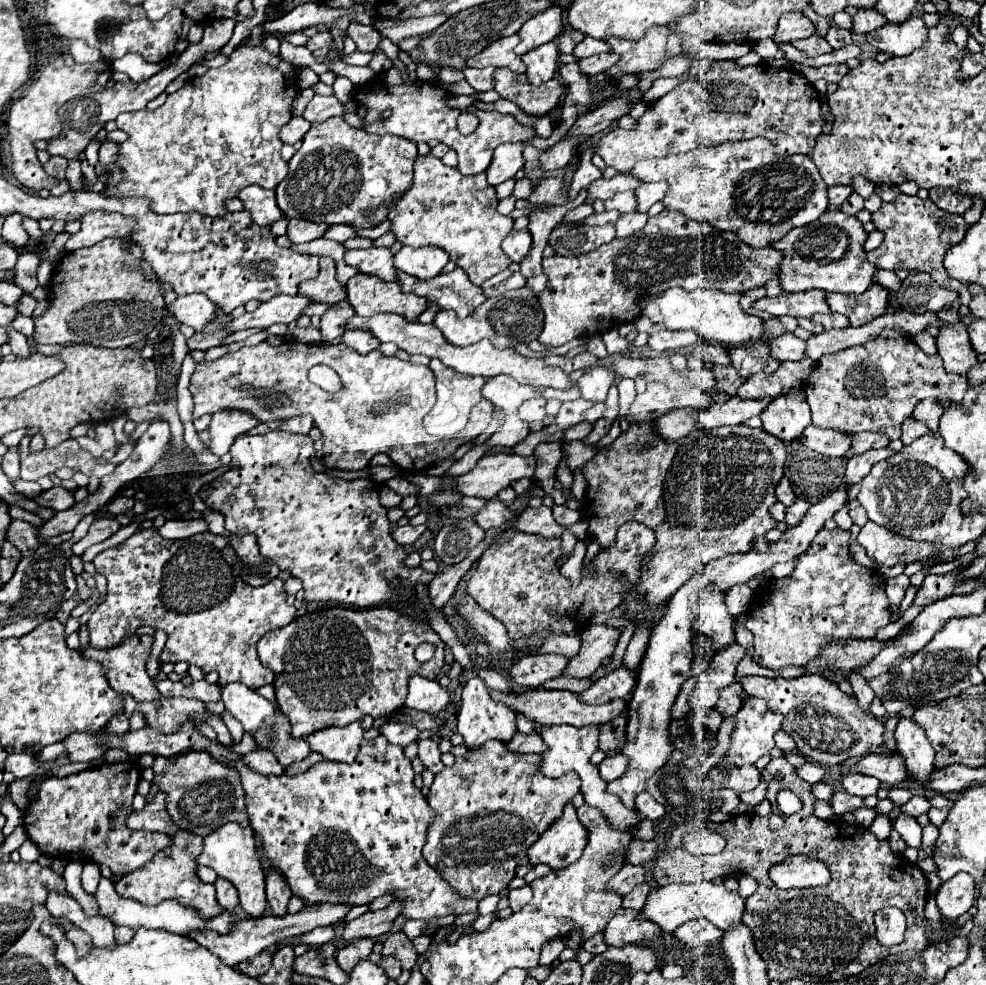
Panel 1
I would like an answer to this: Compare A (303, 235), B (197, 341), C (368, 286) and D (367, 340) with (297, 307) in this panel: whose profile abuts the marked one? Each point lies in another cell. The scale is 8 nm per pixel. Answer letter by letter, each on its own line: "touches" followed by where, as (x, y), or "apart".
A: apart
B: touches (223, 328)
C: apart
D: apart

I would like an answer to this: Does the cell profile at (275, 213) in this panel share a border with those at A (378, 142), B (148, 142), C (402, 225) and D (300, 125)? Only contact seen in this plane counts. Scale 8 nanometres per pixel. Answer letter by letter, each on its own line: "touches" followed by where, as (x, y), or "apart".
A: touches (278, 204)
B: touches (254, 184)
C: apart
D: apart

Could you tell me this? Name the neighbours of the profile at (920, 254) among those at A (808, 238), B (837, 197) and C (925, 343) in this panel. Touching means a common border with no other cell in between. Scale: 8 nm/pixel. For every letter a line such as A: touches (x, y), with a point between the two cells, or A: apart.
A: touches (870, 261)
B: apart
C: apart

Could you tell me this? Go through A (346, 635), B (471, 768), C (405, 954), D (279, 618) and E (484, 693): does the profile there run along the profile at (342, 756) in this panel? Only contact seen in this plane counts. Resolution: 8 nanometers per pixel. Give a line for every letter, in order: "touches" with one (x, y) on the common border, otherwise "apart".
A: touches (331, 726)
B: apart
C: apart
D: apart
E: apart

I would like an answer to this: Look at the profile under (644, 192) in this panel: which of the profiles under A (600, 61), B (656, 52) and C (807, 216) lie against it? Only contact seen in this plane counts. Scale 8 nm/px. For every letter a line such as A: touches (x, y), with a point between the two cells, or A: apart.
A: apart
B: apart
C: touches (660, 180)

